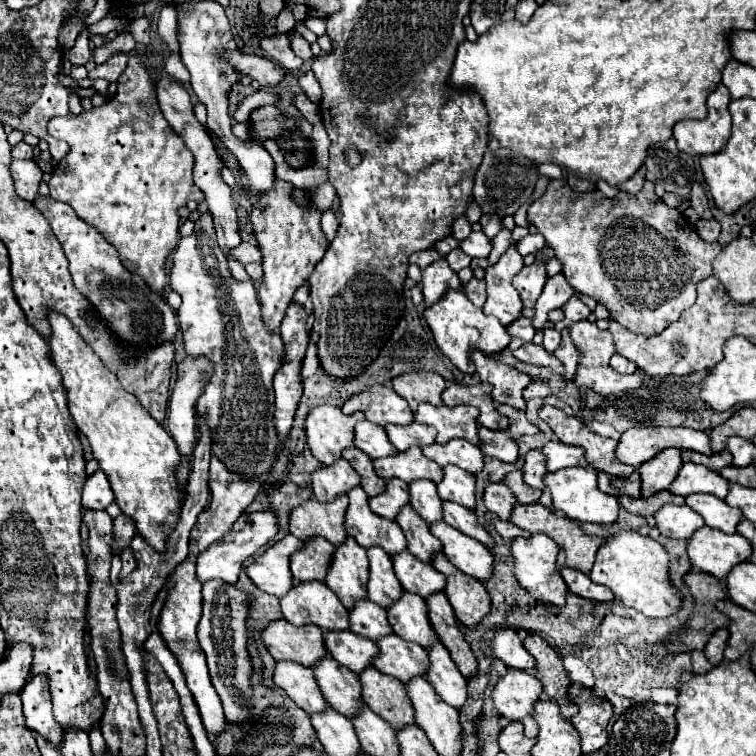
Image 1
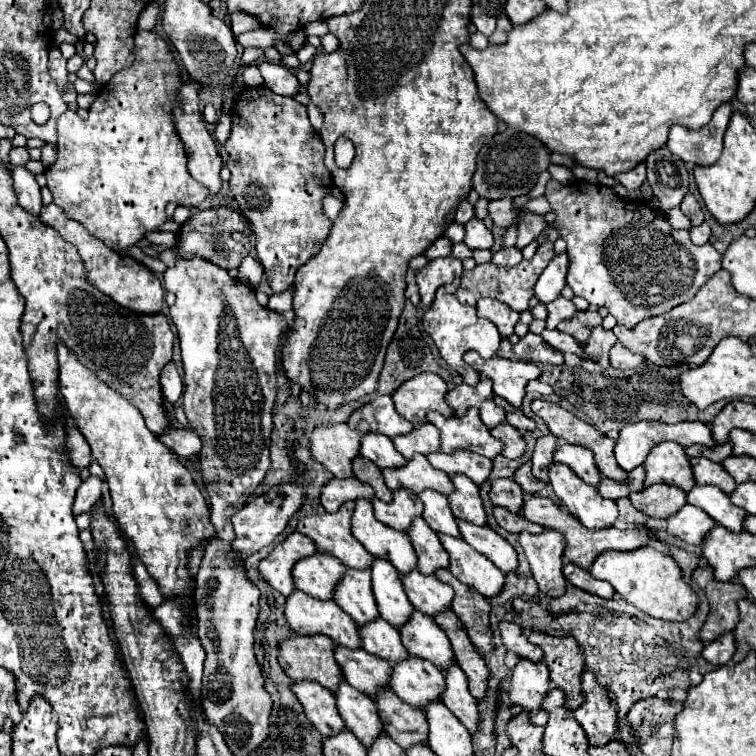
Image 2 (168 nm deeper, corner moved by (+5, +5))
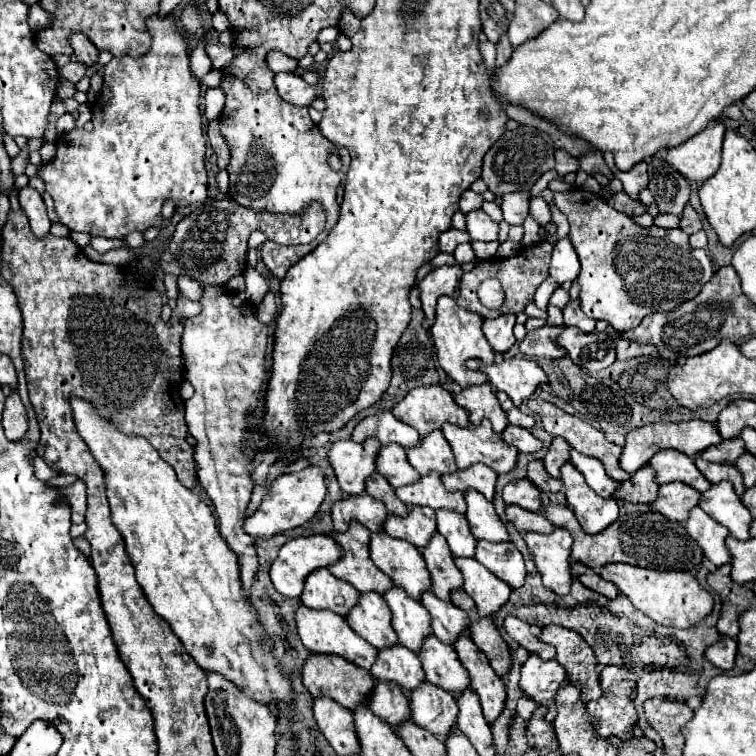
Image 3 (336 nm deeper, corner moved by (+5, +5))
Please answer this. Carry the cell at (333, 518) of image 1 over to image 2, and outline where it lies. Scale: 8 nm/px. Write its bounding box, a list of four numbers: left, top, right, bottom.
[297,503,373,569]

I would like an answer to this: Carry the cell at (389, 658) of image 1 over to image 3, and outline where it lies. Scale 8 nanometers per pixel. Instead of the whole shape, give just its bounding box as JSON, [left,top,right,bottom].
[409,679,457,737]

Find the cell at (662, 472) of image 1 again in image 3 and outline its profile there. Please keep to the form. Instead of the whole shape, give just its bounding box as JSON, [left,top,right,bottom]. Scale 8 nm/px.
[649,449,711,493]

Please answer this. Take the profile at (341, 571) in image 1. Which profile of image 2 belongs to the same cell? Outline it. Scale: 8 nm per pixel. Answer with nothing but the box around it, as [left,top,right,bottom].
[333,569,379,627]

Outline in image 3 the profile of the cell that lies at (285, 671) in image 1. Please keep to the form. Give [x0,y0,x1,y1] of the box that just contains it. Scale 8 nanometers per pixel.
[313,697,357,755]

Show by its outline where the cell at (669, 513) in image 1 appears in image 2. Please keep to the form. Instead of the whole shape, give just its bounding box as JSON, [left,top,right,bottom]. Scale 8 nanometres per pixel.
[667,505,717,547]

